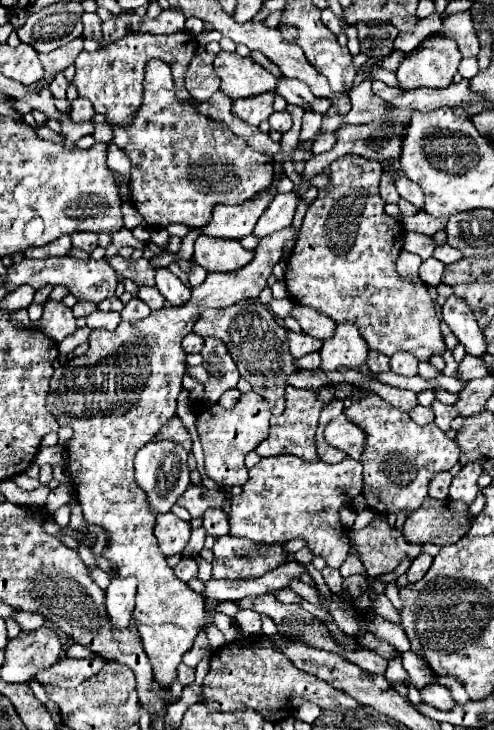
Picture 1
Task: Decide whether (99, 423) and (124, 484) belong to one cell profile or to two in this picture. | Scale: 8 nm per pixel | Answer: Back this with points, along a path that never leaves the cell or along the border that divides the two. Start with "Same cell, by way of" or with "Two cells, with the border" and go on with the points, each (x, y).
Same cell, by way of (105, 458)

